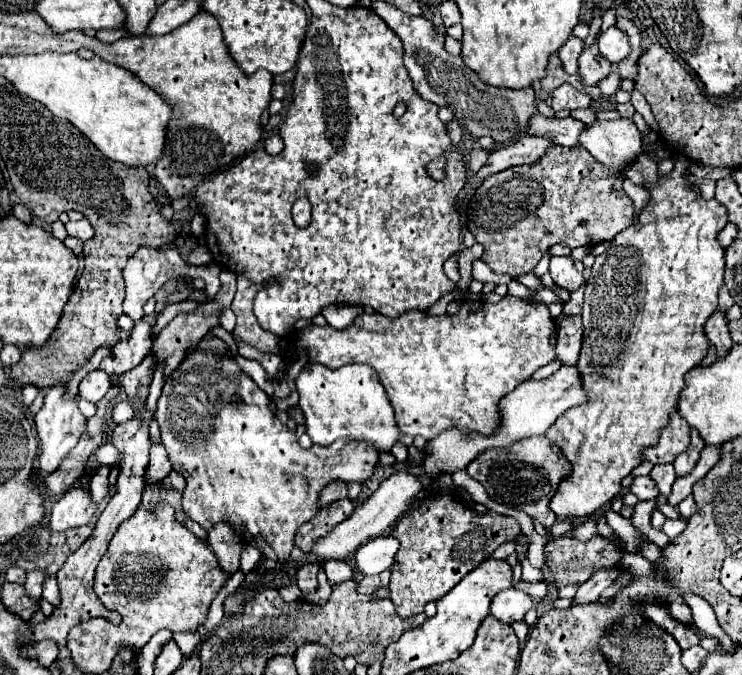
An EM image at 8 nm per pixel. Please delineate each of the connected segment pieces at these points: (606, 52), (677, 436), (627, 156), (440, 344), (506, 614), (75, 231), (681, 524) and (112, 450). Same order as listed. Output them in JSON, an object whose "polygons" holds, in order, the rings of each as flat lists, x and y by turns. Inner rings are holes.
{"polygons":[[[615,26,599,36,597,46,599,46,599,54,605,60,609,60,611,64,621,62,629,54,629,40,627,40,627,36]],[[671,412,671,422,667,428,661,428,659,440,643,450,643,458,651,464,665,464,673,462,679,452,689,446,689,424,677,414]],[[595,120,587,124,583,136,579,136,579,144,587,148,603,166,607,166,615,176,623,178,619,172,629,162,639,156,641,150,641,132,633,124,633,120]],[[506,295,501,302,497,304,491,304,491,302,483,302,483,300,477,300,477,302,471,302,471,300,463,300,461,302,461,308,455,316,427,316,425,312,407,312,395,320,387,320,383,318,381,314,371,314,371,320,369,320,369,314,361,314,357,318,357,322,353,322,351,326,347,326,345,330,335,330,331,326,309,326,305,328,303,332,299,332,299,338,297,338,297,346,299,350,307,350,309,352,309,362,317,362,317,364,323,364,323,366,329,366,329,368,339,368,339,366,345,366,345,364,369,364,371,368,377,370,379,374,379,380,387,392,387,398,389,402,395,406,395,422,399,426,399,430,403,434,409,434,409,436,423,436,427,440,433,440,435,436,439,436,443,430,447,428,457,428,461,432,475,432,475,434,483,434,483,436,491,436,495,434,495,430,499,428,499,402,501,398,515,390,517,384,529,380,533,376,535,370,539,370,541,366,553,362,557,356,555,356,555,346,551,344,551,334,557,330,555,326,555,320,551,318,549,310,545,304,525,304,521,298,511,298]],[[509,588,499,592,491,602,491,616,497,618,499,622,513,624,517,620,523,620,523,616,531,610,531,606,533,602,525,592]],[[85,218,79,220,79,222,69,222,65,228,67,228,69,236,79,238,81,242,87,242,93,236,93,228,91,228,91,224]],[[679,518,679,520,667,520,665,526,663,526,663,532,669,536,669,540,673,540,677,534,681,534,685,530,685,526,687,526,687,522,683,518]],[[103,444,103,446,99,446,99,450,95,454,95,460,99,464,115,464,119,460,119,452,113,444]]]}

